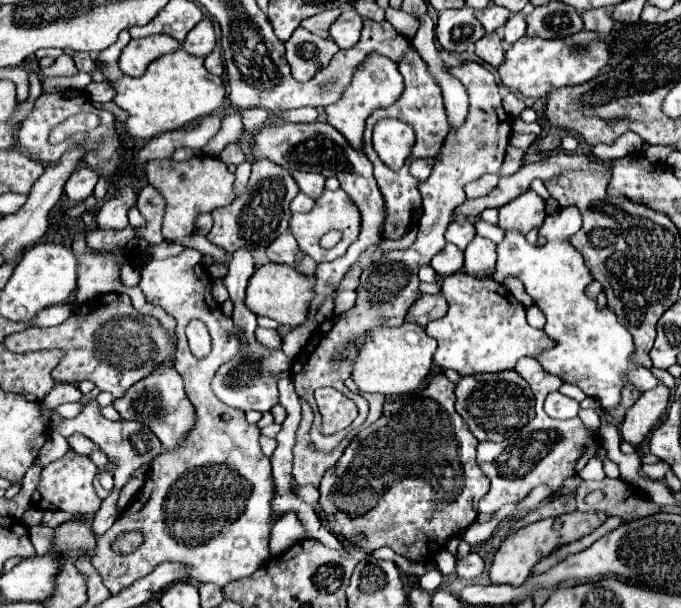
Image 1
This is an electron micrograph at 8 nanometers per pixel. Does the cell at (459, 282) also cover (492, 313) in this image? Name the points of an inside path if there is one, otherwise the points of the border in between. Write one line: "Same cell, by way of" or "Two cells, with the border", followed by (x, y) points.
Same cell, by way of (479, 296)

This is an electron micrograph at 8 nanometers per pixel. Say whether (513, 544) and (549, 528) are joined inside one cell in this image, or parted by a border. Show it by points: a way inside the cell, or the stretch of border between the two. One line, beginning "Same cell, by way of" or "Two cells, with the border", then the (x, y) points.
Same cell, by way of (532, 538)

